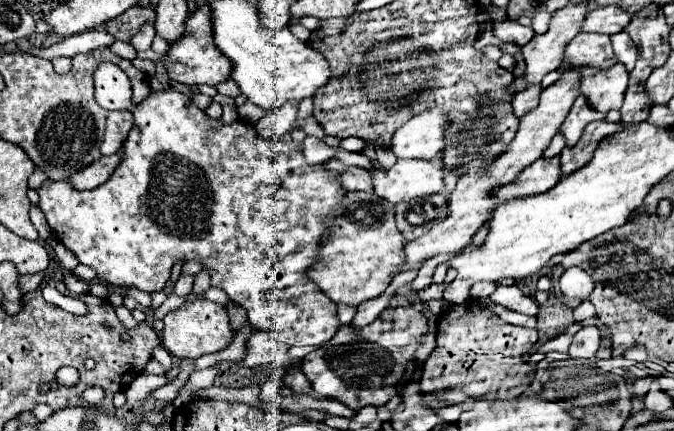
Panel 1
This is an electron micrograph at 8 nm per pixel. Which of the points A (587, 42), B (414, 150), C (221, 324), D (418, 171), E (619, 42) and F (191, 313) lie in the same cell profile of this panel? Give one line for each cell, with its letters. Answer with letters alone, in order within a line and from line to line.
A
B
C F
D
E

